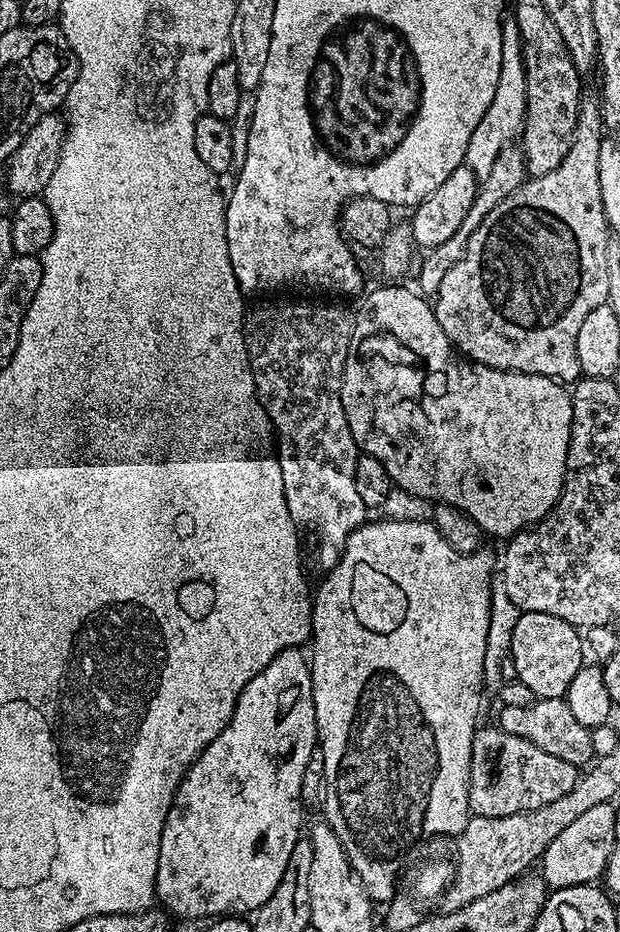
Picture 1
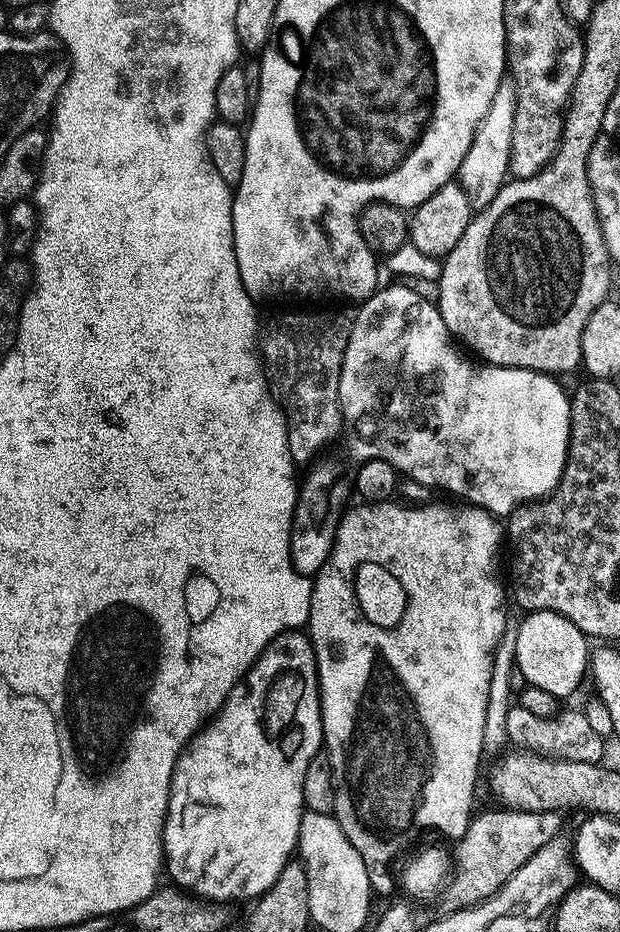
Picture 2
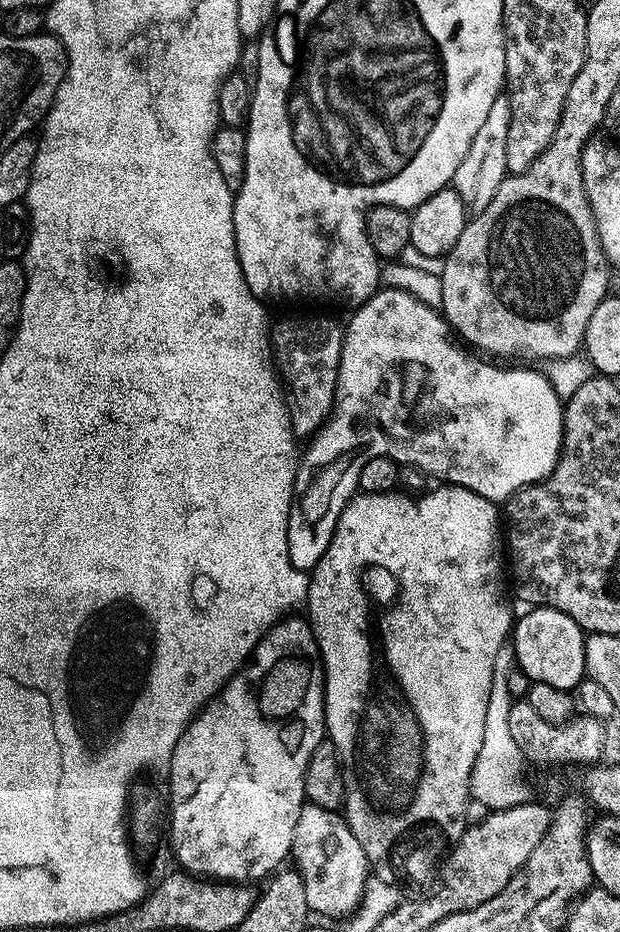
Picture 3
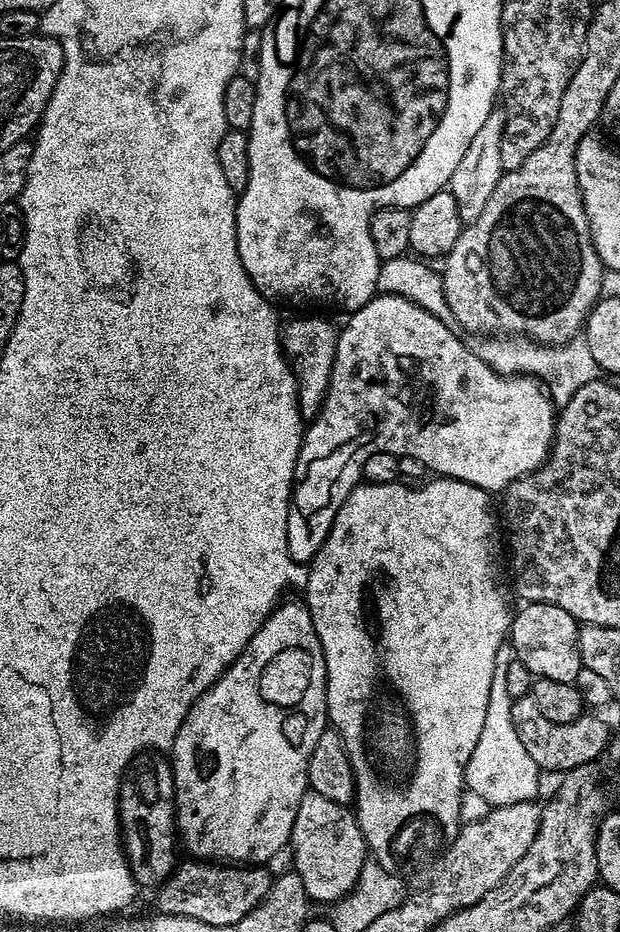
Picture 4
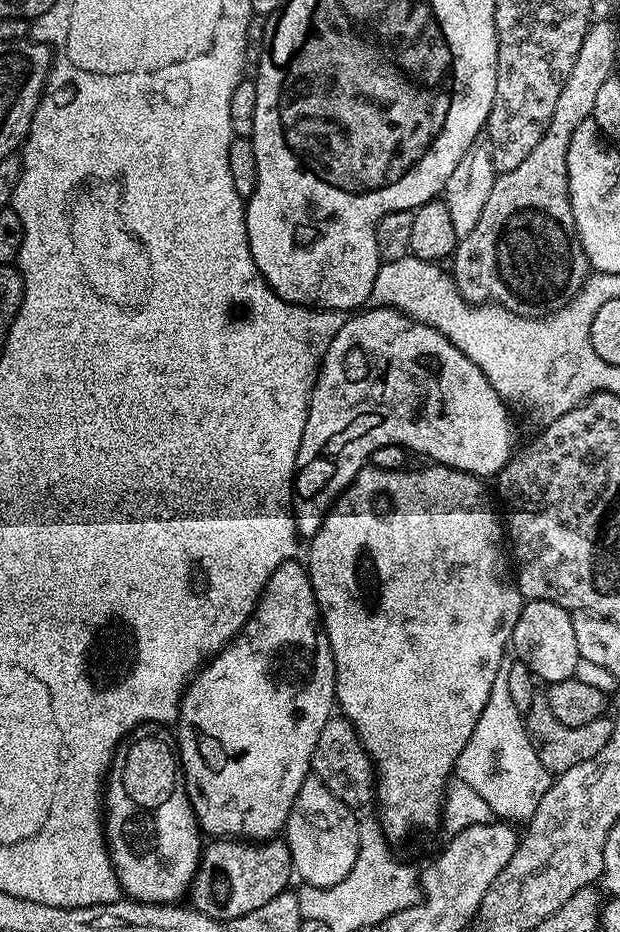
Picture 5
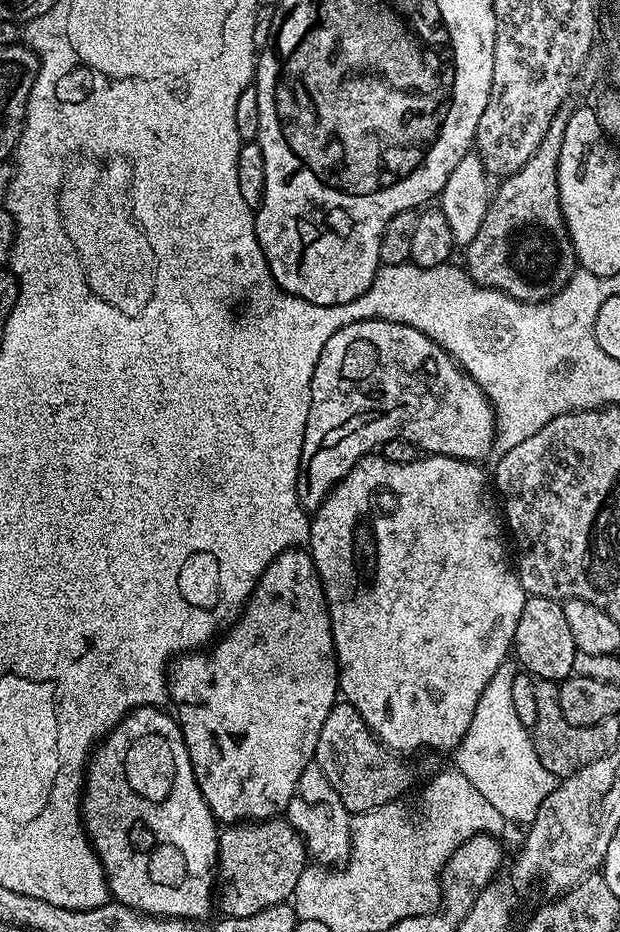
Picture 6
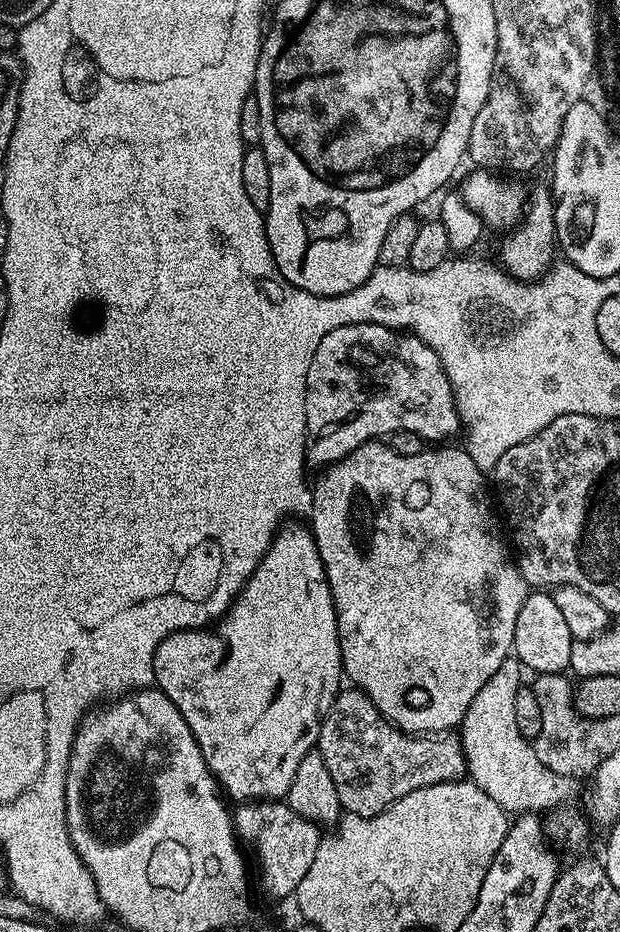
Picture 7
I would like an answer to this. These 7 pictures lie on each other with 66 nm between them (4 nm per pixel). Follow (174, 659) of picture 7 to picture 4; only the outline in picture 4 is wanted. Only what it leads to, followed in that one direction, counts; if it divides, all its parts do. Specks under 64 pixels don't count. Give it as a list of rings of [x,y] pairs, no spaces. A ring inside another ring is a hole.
[[[299,599],[276,605],[242,654],[208,691],[196,699],[174,738],[170,755],[176,788],[174,827],[179,843],[200,862],[264,866],[292,839],[298,802],[309,791],[308,763],[318,738],[329,727],[326,662],[308,605]]]

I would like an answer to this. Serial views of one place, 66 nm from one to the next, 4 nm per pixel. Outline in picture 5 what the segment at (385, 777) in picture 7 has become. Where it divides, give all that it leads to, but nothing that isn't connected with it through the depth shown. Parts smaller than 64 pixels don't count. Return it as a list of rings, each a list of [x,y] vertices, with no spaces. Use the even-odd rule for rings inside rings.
[[[333,718],[326,722],[318,738],[318,746],[314,746],[312,772],[328,787],[330,794],[334,794],[334,798],[338,798],[347,808],[360,810],[363,804],[373,803],[376,795],[374,761],[362,746],[349,720]]]

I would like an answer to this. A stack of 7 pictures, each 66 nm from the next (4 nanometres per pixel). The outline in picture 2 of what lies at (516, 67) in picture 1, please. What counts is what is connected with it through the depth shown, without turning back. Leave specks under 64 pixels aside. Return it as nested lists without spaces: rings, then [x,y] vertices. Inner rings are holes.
[[[505,78],[490,101],[490,110],[486,110],[482,122],[478,122],[478,130],[474,130],[470,150],[466,150],[466,158],[462,158],[462,166],[458,173],[458,182],[466,190],[473,209],[490,206],[490,202],[494,202],[498,190],[509,177],[510,142],[514,142],[515,110],[516,82],[512,78]]]

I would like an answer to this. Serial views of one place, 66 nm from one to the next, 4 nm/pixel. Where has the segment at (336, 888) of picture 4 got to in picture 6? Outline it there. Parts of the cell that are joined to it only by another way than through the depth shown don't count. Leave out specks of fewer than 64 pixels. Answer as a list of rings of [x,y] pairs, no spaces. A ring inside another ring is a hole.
[[[315,762],[302,770],[298,786],[294,786],[294,798],[290,798],[286,819],[292,829],[304,839],[309,857],[320,866],[340,866],[347,861],[352,849],[352,816],[346,810],[338,790],[330,786],[326,774]]]

